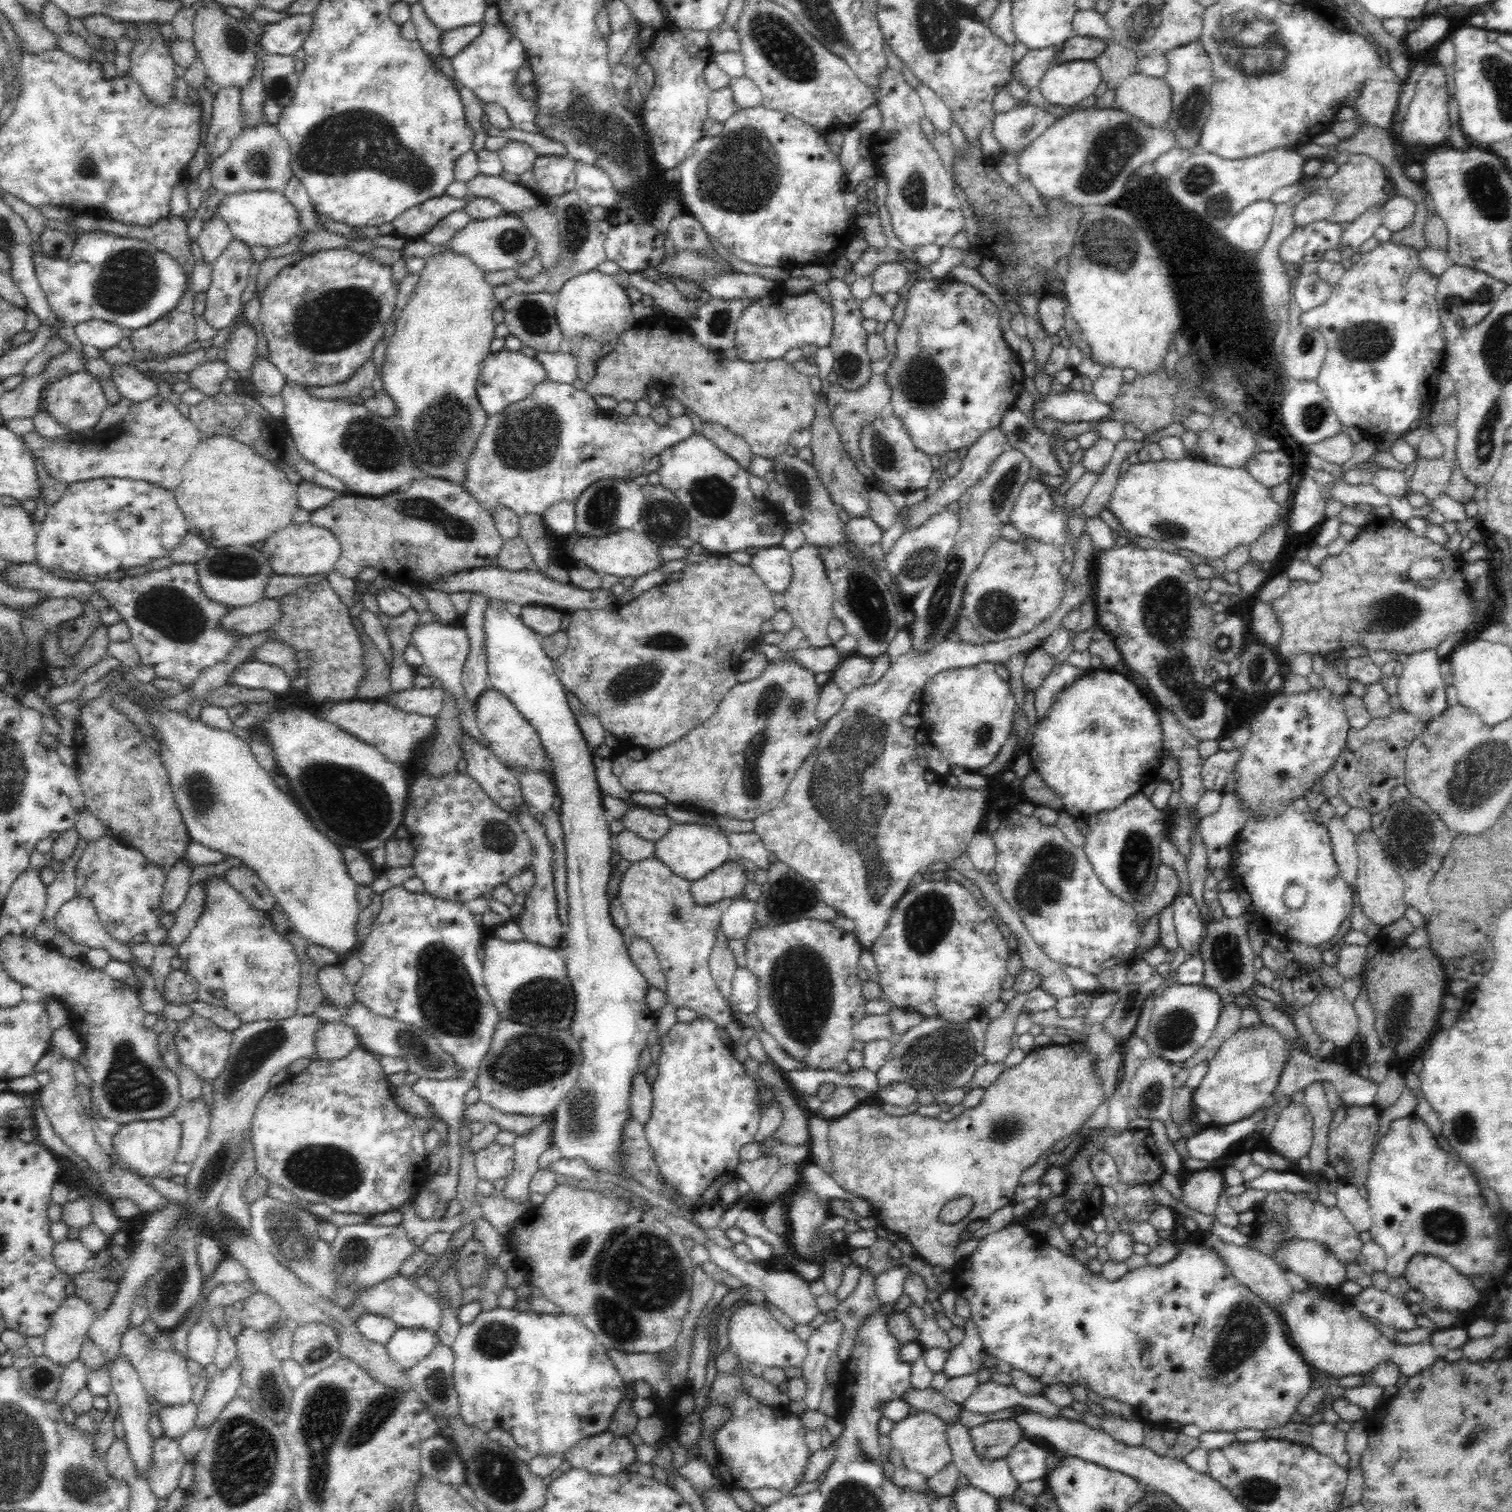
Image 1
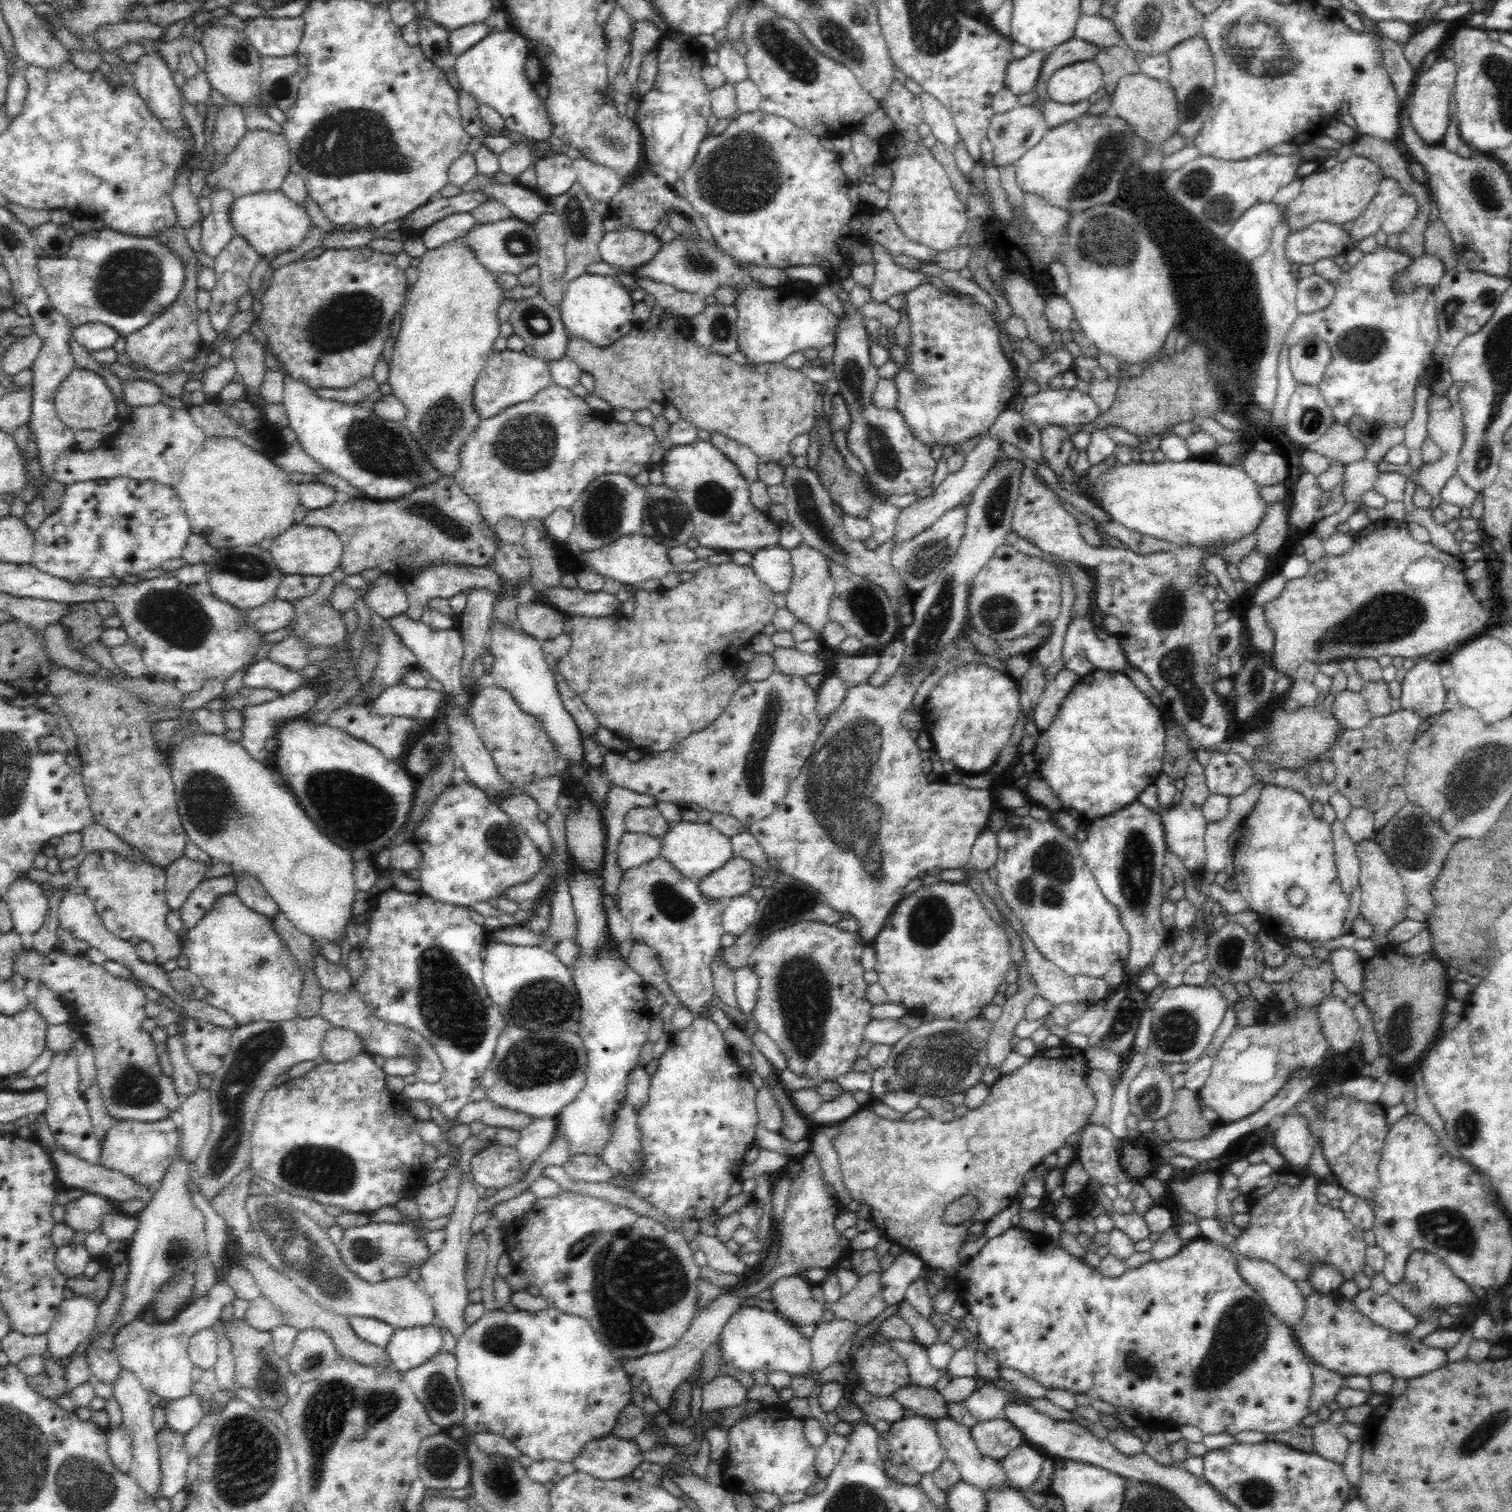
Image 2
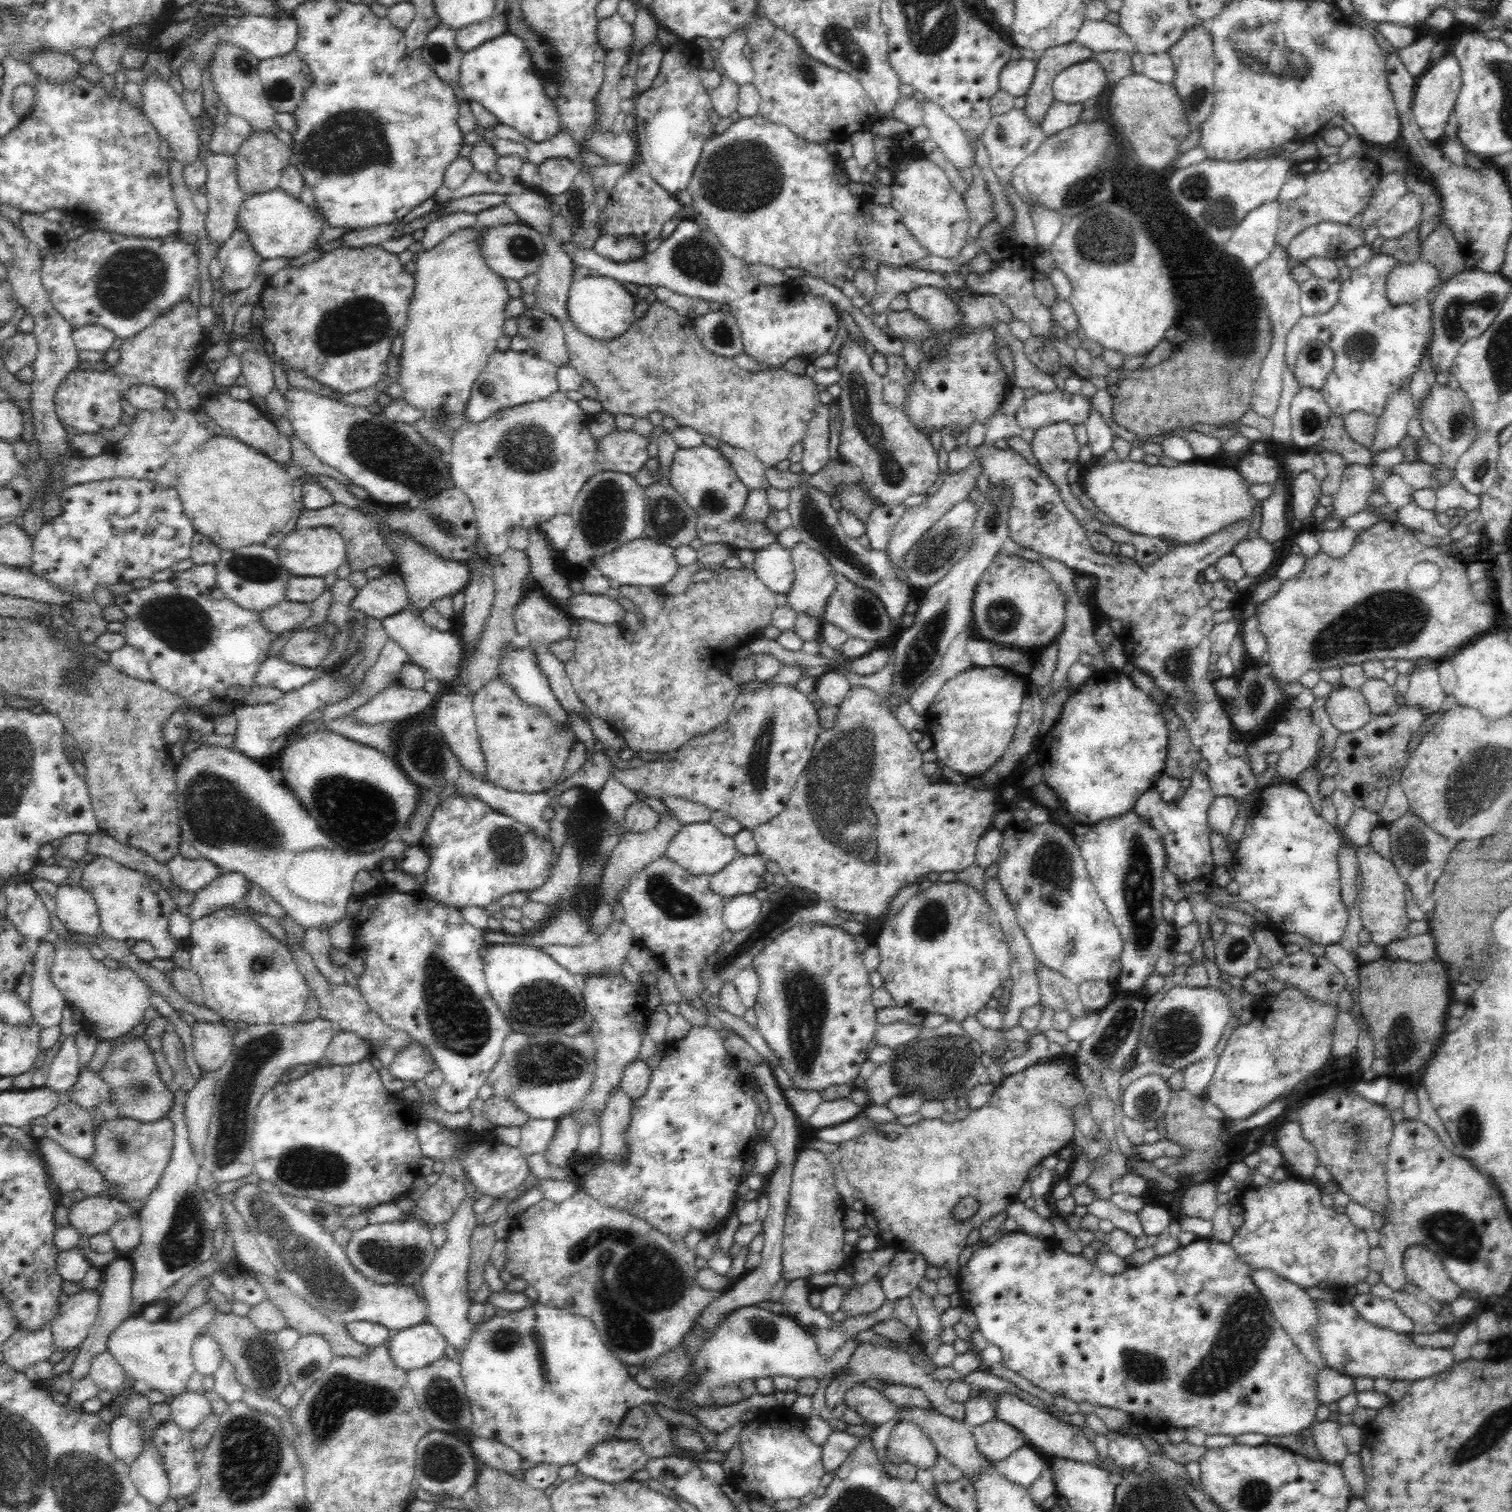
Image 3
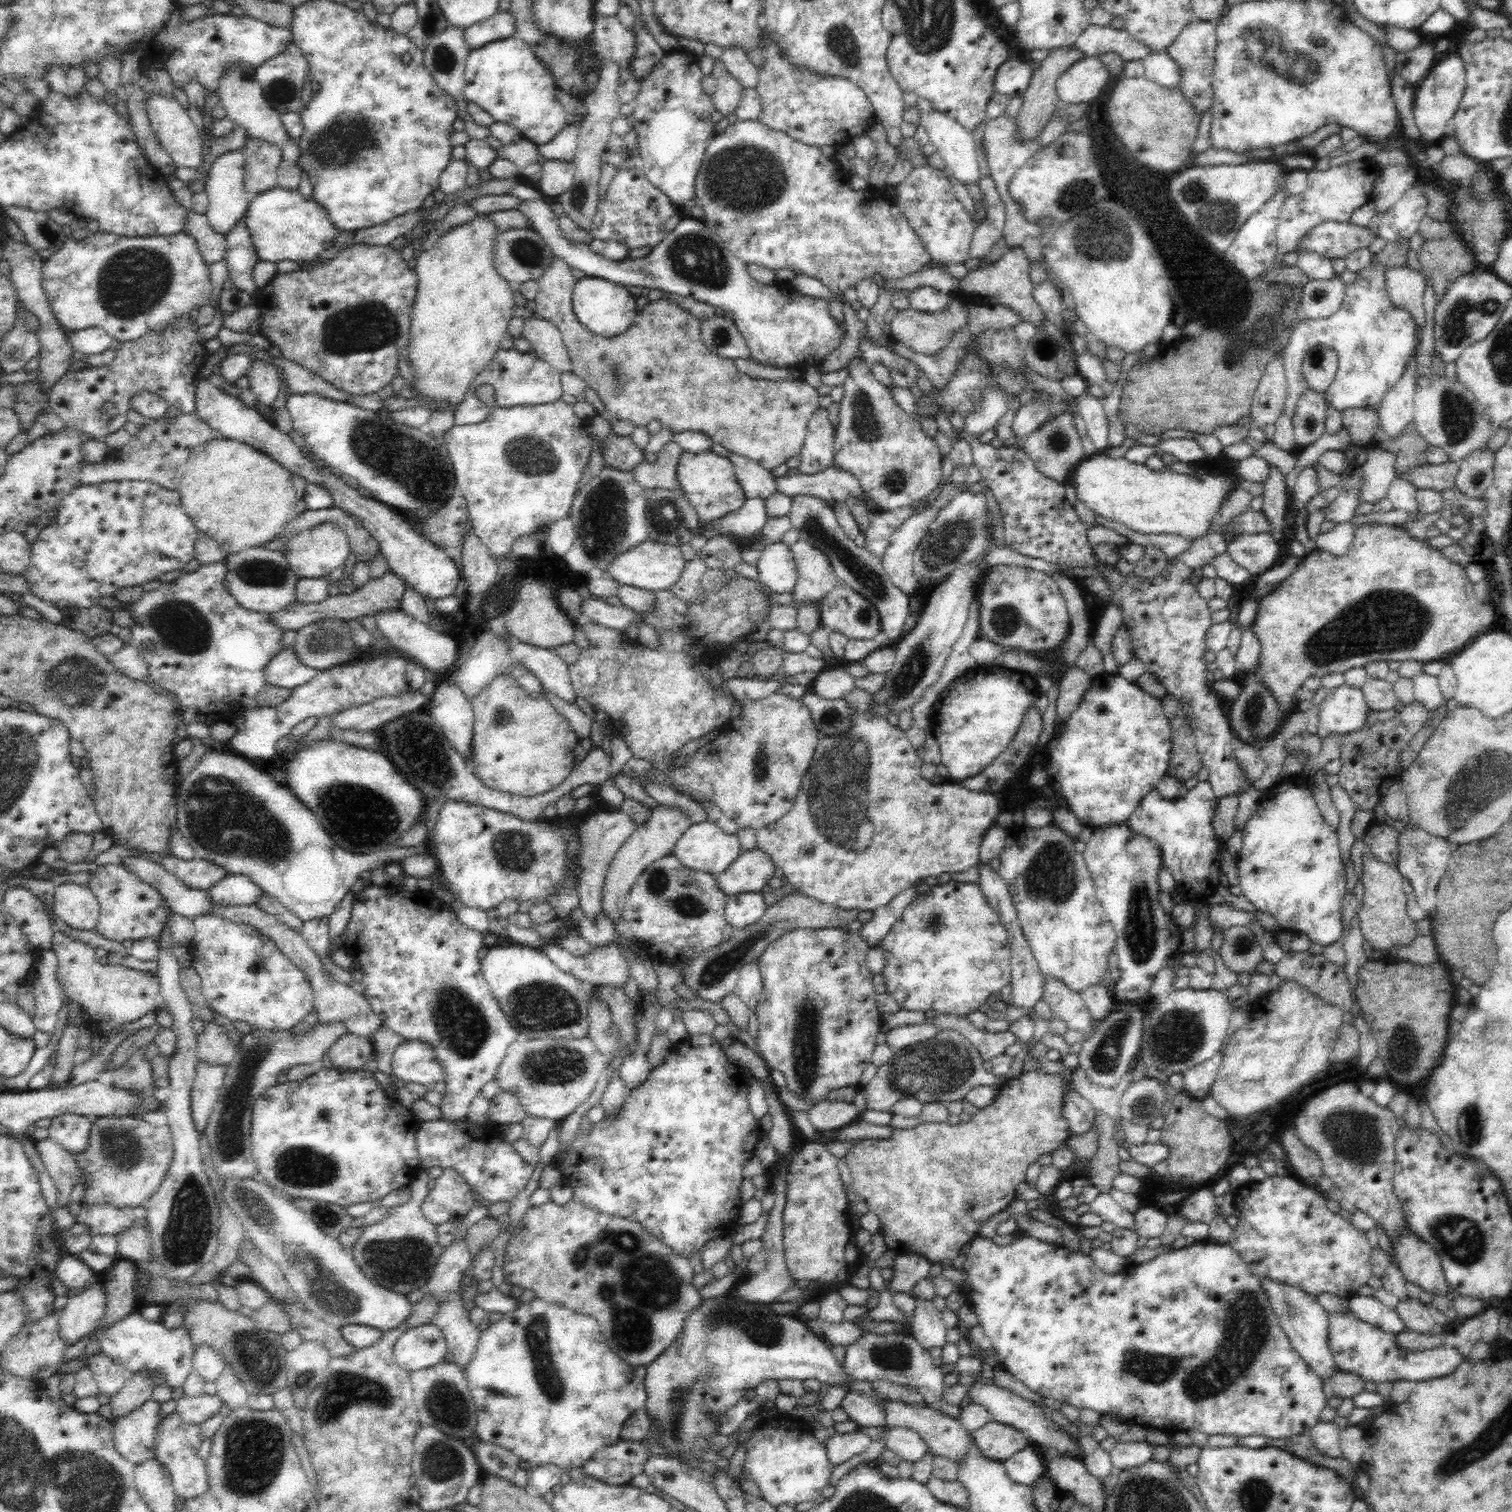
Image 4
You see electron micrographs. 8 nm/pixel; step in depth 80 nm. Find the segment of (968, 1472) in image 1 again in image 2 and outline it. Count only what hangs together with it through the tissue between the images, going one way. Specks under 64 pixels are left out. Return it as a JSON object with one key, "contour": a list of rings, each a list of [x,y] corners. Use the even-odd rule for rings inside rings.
{"contour":[[[950,1417],[933,1419],[933,1422],[935,1422],[936,1434],[939,1436],[940,1444],[947,1454],[947,1459],[956,1465],[964,1482],[973,1484],[983,1491],[1001,1489],[1006,1485],[1010,1485],[1006,1473],[1001,1464],[998,1464],[997,1459],[984,1456],[977,1449],[975,1440],[971,1435],[971,1427],[958,1424],[958,1422]]]}

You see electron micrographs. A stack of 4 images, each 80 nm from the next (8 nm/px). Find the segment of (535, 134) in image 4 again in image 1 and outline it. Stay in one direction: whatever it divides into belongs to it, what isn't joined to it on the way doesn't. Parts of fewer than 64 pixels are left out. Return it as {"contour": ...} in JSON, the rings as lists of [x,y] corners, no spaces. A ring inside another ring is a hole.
{"contour":[[[487,5],[484,14],[484,27],[480,34],[464,50],[453,56],[452,66],[455,78],[464,86],[471,88],[478,99],[485,103],[500,104],[510,117],[513,129],[540,133],[536,125],[536,103],[520,95],[520,86],[516,84],[516,74],[526,63],[524,45],[514,36],[500,20],[500,11],[494,5]]]}

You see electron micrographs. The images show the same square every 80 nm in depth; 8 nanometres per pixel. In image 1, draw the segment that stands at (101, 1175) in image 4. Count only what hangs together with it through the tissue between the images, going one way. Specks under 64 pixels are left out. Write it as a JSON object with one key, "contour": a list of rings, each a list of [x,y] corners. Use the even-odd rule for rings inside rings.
{"contour":[[[174,1116],[155,1120],[134,1120],[121,1124],[112,1138],[114,1152],[120,1160],[143,1177],[161,1177],[175,1162],[182,1140],[182,1124]]]}

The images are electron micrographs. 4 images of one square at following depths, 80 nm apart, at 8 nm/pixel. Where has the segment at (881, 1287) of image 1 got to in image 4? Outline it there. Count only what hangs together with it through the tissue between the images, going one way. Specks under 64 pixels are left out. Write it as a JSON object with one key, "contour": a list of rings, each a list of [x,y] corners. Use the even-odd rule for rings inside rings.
{"contour":[[[907,1253],[897,1255],[891,1278],[887,1281],[889,1290],[893,1292],[906,1292],[911,1294],[912,1287],[923,1278],[929,1276],[931,1263],[921,1255],[916,1253]]]}

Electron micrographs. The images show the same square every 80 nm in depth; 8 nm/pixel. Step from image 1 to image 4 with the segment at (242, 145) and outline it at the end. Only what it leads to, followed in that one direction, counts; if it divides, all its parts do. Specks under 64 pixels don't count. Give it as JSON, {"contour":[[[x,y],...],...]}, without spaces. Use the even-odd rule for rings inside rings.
{"contour":[[[249,137],[242,148],[245,157],[244,187],[255,195],[277,187],[278,166],[284,159],[283,149],[265,140]]]}

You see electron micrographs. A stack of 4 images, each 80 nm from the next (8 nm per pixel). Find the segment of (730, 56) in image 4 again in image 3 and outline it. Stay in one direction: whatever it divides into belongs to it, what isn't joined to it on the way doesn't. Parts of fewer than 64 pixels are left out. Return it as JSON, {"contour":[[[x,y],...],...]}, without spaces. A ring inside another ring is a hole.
{"contour":[[[734,28],[730,36],[723,39],[719,48],[719,62],[724,75],[728,76],[736,84],[752,83],[754,69],[750,59],[743,53],[744,45],[747,43],[744,28]]]}

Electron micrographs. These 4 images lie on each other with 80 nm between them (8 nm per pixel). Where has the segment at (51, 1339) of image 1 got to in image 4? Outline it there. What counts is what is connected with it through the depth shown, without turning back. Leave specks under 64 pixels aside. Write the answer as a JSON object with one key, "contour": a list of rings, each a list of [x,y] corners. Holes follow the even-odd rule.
{"contour":[[[87,1288],[67,1298],[64,1308],[58,1314],[58,1335],[66,1346],[77,1343],[80,1338],[92,1333],[100,1318],[106,1312],[106,1293],[104,1290]]]}

